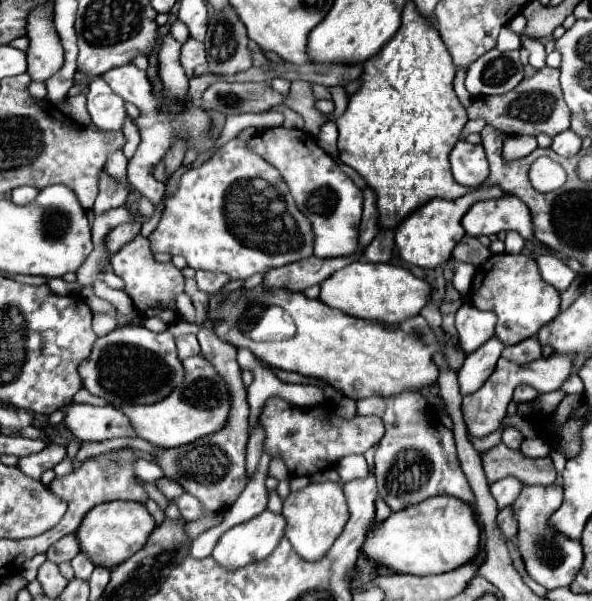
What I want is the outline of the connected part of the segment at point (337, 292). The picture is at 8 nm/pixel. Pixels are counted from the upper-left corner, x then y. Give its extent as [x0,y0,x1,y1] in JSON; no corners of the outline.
[320,261,430,325]

